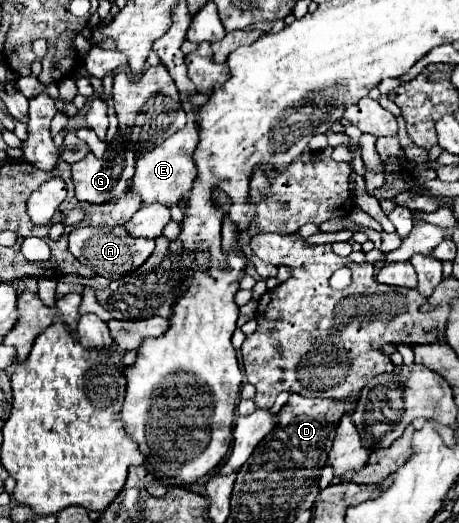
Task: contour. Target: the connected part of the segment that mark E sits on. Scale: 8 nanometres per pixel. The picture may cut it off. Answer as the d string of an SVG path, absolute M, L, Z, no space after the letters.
M186 124L182 130L172 134L164 144L146 152L142 158L136 160L136 174L132 178L130 192L138 194L144 206L154 202L160 202L164 206L178 204L184 198L184 194L192 188L192 182L196 178L196 164L192 162L192 150L196 150L196 144L198 130L194 124Z

